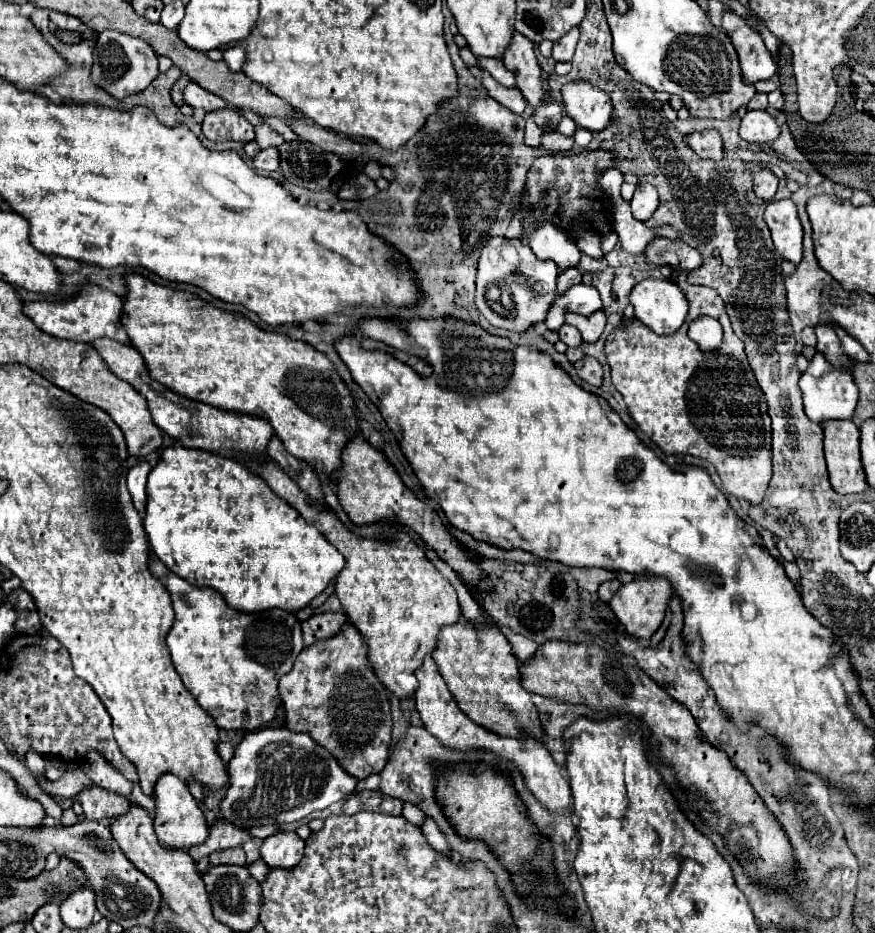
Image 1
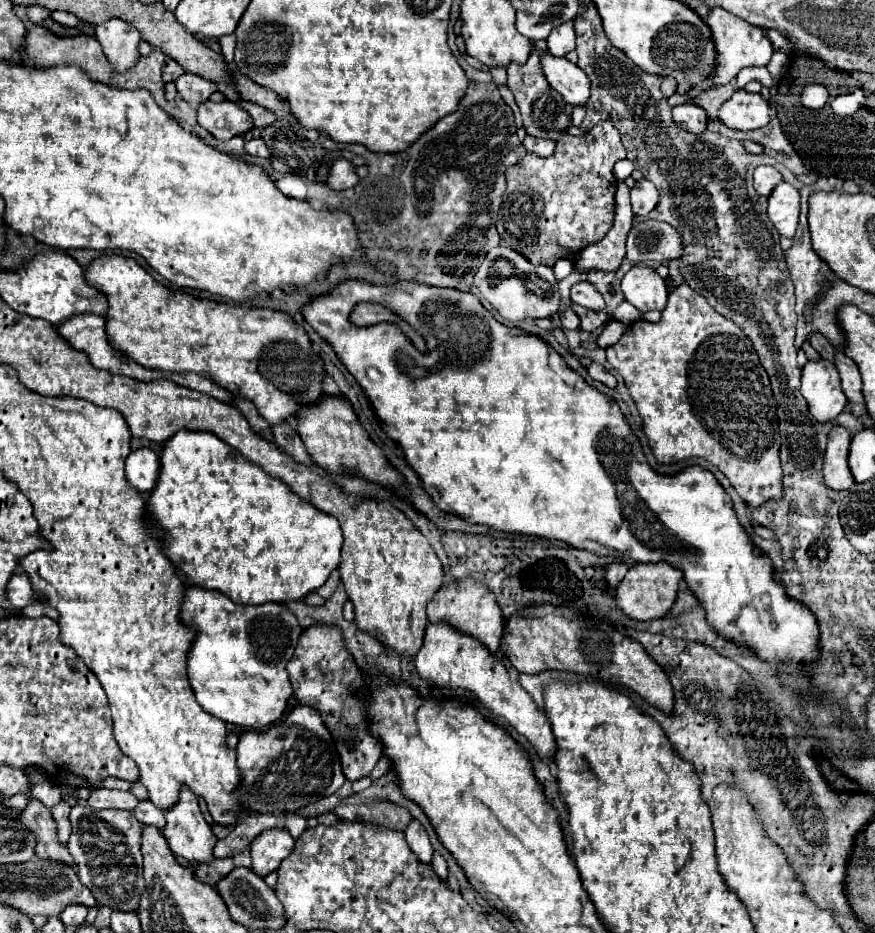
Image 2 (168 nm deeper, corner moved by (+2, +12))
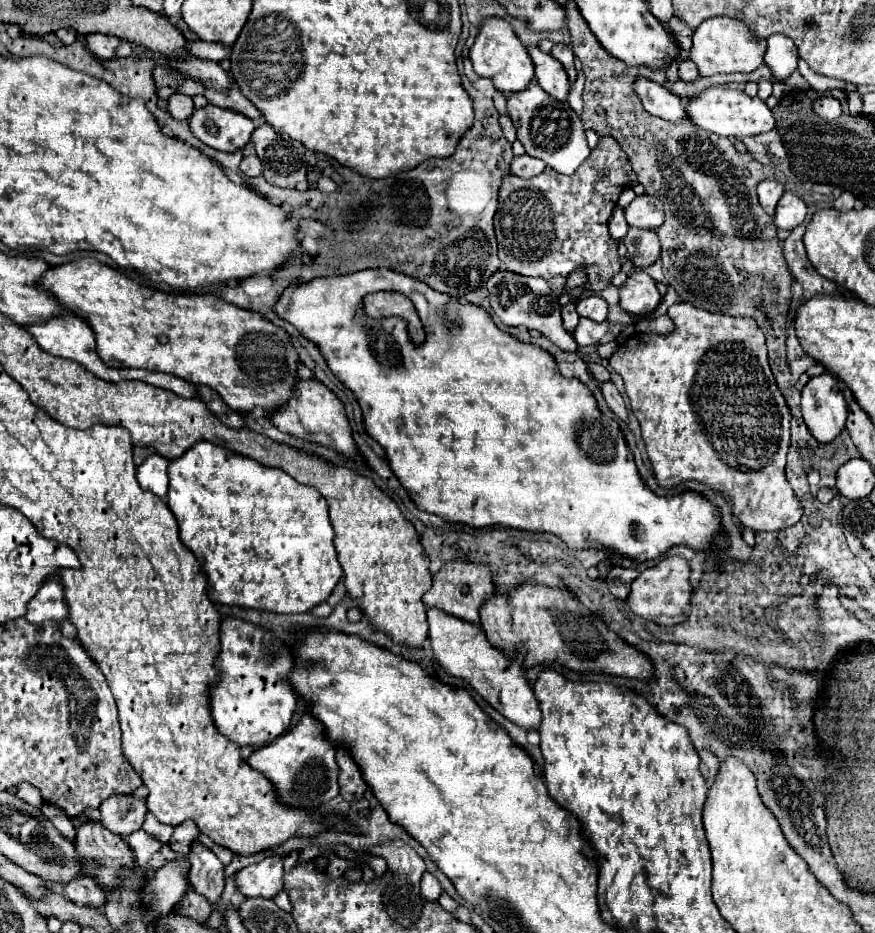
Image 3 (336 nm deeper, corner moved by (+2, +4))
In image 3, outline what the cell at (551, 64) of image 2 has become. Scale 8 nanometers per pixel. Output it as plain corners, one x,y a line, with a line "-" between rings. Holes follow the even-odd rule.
528,45
528,53
530,53
530,59
534,61
534,75
536,75
538,85
548,95
564,101
570,91
570,83
560,61
556,61
548,53
542,53
536,45

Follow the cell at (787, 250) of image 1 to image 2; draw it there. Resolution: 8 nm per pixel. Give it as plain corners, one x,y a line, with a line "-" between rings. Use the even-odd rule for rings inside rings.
786,181
778,183
768,197
768,217
774,223
776,231
782,237
792,239
798,227
798,215
800,215
798,189

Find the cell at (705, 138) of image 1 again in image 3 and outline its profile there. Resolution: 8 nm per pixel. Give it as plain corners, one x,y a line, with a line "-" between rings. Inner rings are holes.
636,77
634,89
636,89
636,95
640,97
640,101
648,113
652,113
660,119
672,121
672,123
688,119
688,115
684,113
682,99
678,95
670,93
664,85
658,85
658,83
644,79
644,77

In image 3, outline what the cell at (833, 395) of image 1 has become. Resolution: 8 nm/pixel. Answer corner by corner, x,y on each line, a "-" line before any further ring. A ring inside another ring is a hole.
830,373
812,377
802,389
802,417
820,443
836,439
846,423
846,401

